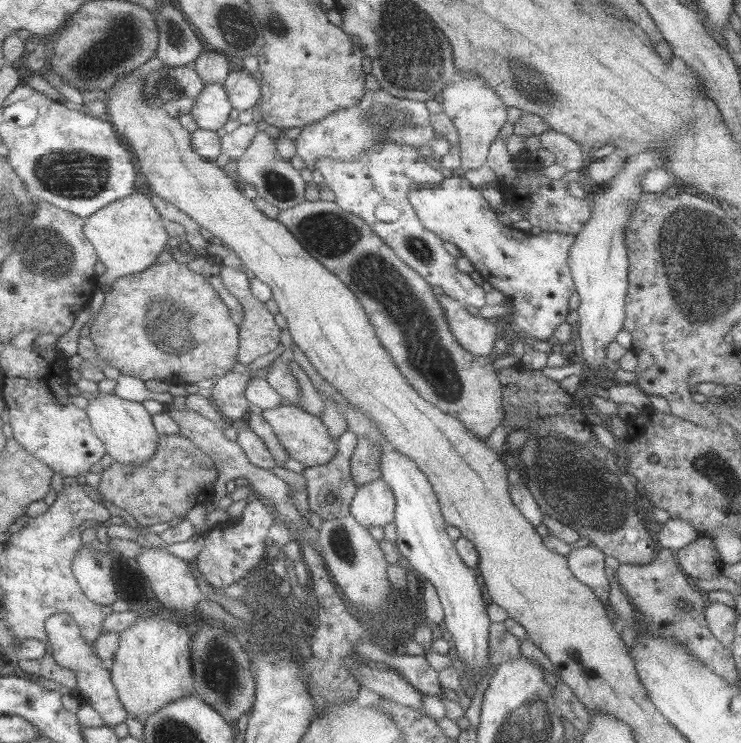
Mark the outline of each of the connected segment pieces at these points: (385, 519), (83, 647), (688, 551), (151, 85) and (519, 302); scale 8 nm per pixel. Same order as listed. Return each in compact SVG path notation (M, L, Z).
M381 477L359 487L352 502L352 515L365 527L387 526L394 519L394 493Z
M67 612L55 614L47 619L46 629L57 662L62 668L71 669L77 673L77 694L84 701L95 707L95 710L101 714L108 727L117 726L117 724L125 722L129 711L127 711L125 705L123 705L123 701L121 701L121 697L119 697L119 691L117 691L117 687L112 679L111 670L103 664L103 660L98 655L97 650L95 650L94 644L89 644L83 638L82 627L75 622L75 618L71 614L67 614Z
M699 534L689 544L674 550L674 558L681 571L701 580L708 580L721 574L721 561L715 556L712 539Z
M162 63L157 70L151 70L145 75L144 96L151 108L163 108L171 116L180 117L192 112L199 96L204 90L203 77L195 70L195 63L183 66L171 66Z
M453 173L439 184L413 184L407 192L407 200L415 208L418 219L427 229L445 242L456 245L460 253L472 264L477 280L488 282L507 298L507 302L512 305L512 314L508 321L521 332L520 337L552 342L553 331L561 323L567 322L572 315L568 306L569 297L576 291L567 266L567 255L575 234L541 231L538 235L533 235L528 231L499 223L497 211L483 199L478 188L472 188L467 179L457 173Z

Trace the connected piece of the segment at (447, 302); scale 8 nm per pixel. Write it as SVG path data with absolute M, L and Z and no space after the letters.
M445 295L436 296L455 341L473 357L487 357L497 338L499 321L471 316L463 304Z

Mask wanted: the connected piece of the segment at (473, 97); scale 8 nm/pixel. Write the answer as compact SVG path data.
M455 68L456 79L448 82L439 96L442 104L442 112L445 113L454 124L458 132L458 148L460 150L460 168L462 174L471 169L477 169L486 164L488 148L495 140L497 132L505 124L505 105L489 89L479 75L473 75L469 71L459 71Z

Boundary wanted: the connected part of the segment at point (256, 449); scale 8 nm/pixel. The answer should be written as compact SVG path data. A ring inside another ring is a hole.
M240 419L232 423L232 429L237 432L237 442L243 446L243 450L248 454L249 460L255 466L267 470L273 470L277 461L273 453L255 432L252 431L247 419Z

